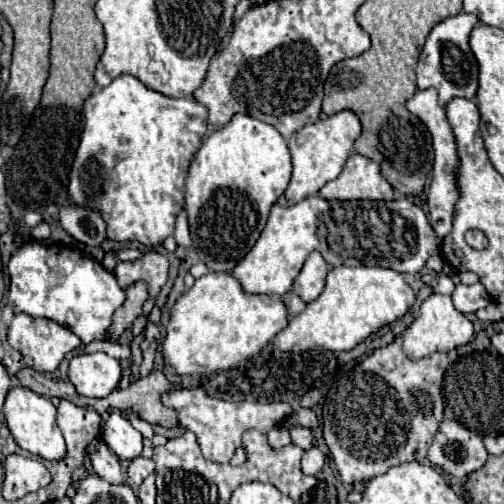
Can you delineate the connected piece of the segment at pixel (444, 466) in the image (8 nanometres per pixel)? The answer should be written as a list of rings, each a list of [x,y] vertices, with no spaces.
[[[455,420],[441,422],[429,448],[429,462],[455,478],[465,478],[479,470],[487,456],[481,436]]]

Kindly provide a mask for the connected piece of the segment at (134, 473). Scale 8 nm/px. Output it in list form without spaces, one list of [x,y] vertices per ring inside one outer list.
[[[143,456],[131,460],[131,462],[129,462],[129,470],[127,470],[131,482],[137,484],[137,486],[139,486],[149,474],[153,474],[153,472],[155,472],[155,462],[153,462],[153,460],[147,460],[147,458],[143,458]]]

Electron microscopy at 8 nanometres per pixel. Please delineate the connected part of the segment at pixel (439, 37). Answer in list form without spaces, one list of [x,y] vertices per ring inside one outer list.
[[[457,14],[451,18],[445,18],[439,22],[427,36],[427,42],[419,56],[417,66],[417,86],[419,90],[435,88],[439,92],[441,106],[447,106],[453,98],[475,98],[479,88],[479,66],[477,60],[469,48],[469,36],[471,30],[479,24],[479,18],[475,14]]]

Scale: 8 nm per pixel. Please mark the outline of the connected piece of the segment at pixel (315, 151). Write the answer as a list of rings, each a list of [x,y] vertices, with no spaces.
[[[343,110],[327,120],[319,120],[315,124],[307,124],[301,130],[297,130],[289,140],[289,152],[291,152],[291,162],[293,162],[293,174],[291,182],[287,186],[285,198],[289,204],[297,204],[307,196],[317,194],[329,180],[337,178],[353,150],[353,142],[361,136],[361,122],[355,112]]]

